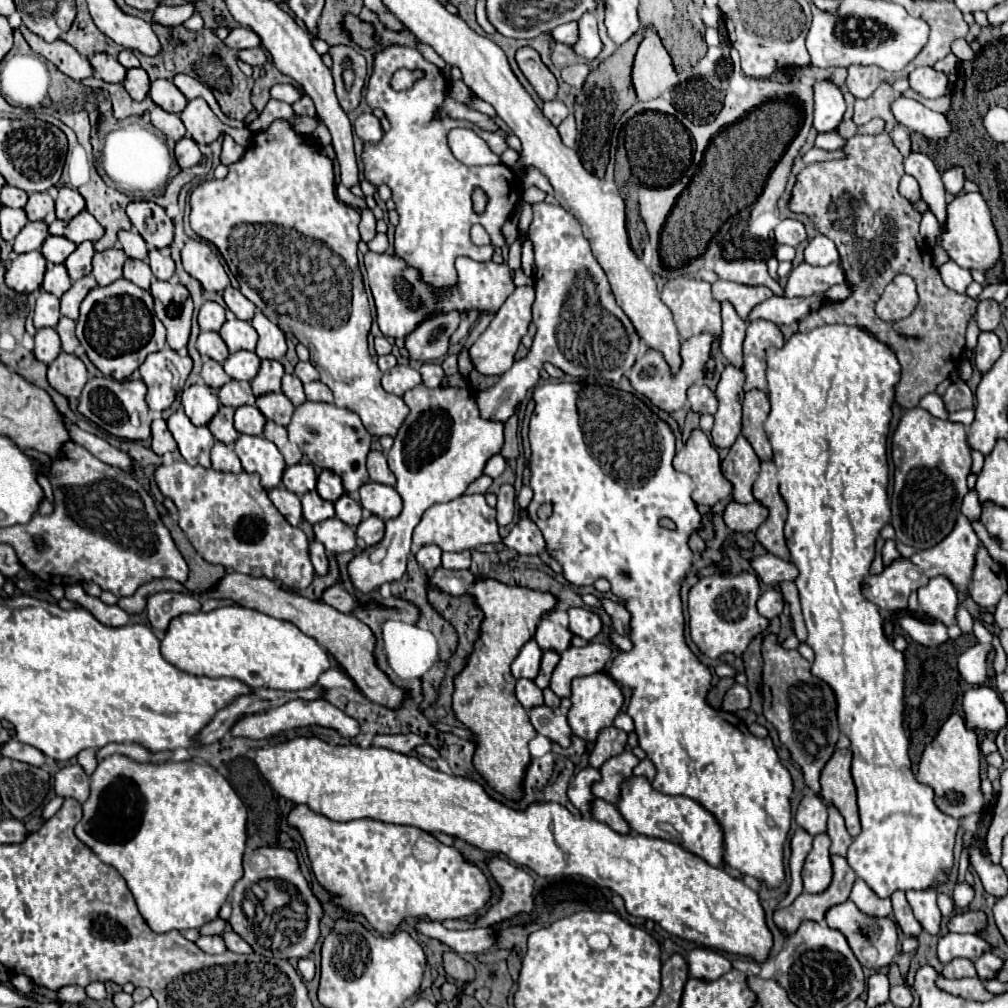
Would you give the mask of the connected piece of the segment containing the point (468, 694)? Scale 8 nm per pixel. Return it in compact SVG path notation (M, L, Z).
M438 567L428 577L428 585L430 587L438 587L440 591L456 595L456 597L470 595L470 597L474 597L476 607L484 613L484 619L480 623L480 637L474 643L474 651L472 651L472 655L468 655L466 667L460 673L456 673L456 677L454 677L452 709L454 709L456 719L462 721L476 737L476 751L474 751L474 759L472 759L476 771L488 781L488 785L492 789L496 789L504 797L518 799L520 797L520 783L522 783L522 777L524 777L524 769L530 763L528 741L536 735L536 731L530 725L530 719L528 719L524 707L520 705L520 701L514 697L514 703L512 703L512 683L516 685L516 679L512 679L510 663L520 653L520 649L534 637L538 623L548 613L552 613L552 609L558 603L558 597L552 595L550 591L534 591L534 589L528 589L528 587L510 587L510 585L506 585L502 581L492 579L492 577L478 577L470 569L450 571L450 569Z

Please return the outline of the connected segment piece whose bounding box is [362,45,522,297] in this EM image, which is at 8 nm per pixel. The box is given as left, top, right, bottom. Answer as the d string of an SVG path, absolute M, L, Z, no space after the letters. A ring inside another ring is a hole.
M388 47L376 53L374 71L368 79L366 101L370 107L380 107L388 121L390 131L384 133L378 143L364 143L362 163L364 163L364 179L372 185L388 185L392 191L392 201L396 203L396 211L400 215L400 223L396 225L394 249L396 255L414 267L420 273L420 279L432 287L440 297L450 295L458 285L454 261L464 255L474 261L490 261L494 249L504 245L504 237L500 235L502 223L514 211L514 207L522 199L522 185L518 175L506 165L484 165L484 167L468 167L460 163L448 143L446 135L452 127L468 127L476 135L480 135L492 153L504 153L508 149L506 137L502 131L486 131L470 121L432 121L434 111L442 105L446 79L442 71L428 63L420 51L410 47ZM396 69L422 69L424 77L420 77L412 89L392 91L390 77ZM480 187L486 197L486 209L482 213L474 211L472 193ZM474 223L484 225L492 243L488 247L476 247L470 241L470 227Z

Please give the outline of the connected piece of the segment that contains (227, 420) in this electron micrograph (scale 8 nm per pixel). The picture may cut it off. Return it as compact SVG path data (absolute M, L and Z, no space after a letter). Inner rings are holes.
M220 407L220 411L212 417L212 421L208 423L208 429L216 437L216 441L234 443L238 439L240 433L234 429L232 417L234 417L234 409L232 407Z

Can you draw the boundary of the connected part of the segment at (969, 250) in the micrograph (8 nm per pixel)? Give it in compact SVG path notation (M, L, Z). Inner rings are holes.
M978 191L960 193L954 197L954 201L948 203L946 213L946 221L942 223L940 233L936 237L936 247L942 247L956 265L968 271L988 271L990 267L994 267L1000 259L1000 241L984 197Z

